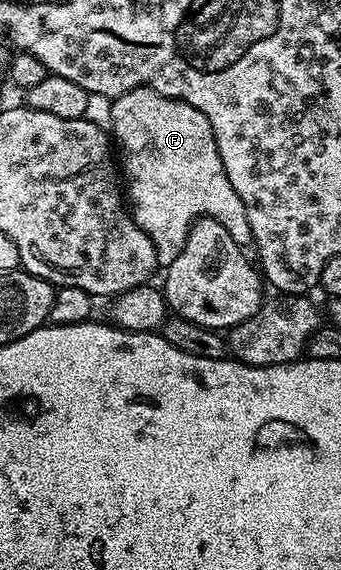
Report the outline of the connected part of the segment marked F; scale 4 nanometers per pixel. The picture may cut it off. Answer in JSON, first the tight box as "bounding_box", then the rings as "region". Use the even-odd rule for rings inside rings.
{"bounding_box":[109,87,253,268],"region":[[[136,87],[112,100],[109,106],[109,119],[113,122],[111,135],[116,146],[125,154],[123,171],[129,174],[127,183],[127,199],[131,204],[131,218],[155,245],[158,264],[162,268],[169,267],[179,253],[183,253],[183,245],[187,241],[190,230],[199,219],[214,219],[222,223],[231,233],[236,243],[249,245],[253,243],[253,230],[247,221],[245,203],[235,193],[231,181],[227,177],[227,169],[219,157],[217,138],[213,132],[211,121],[199,109],[187,105],[181,99],[168,99],[149,87]]]}

